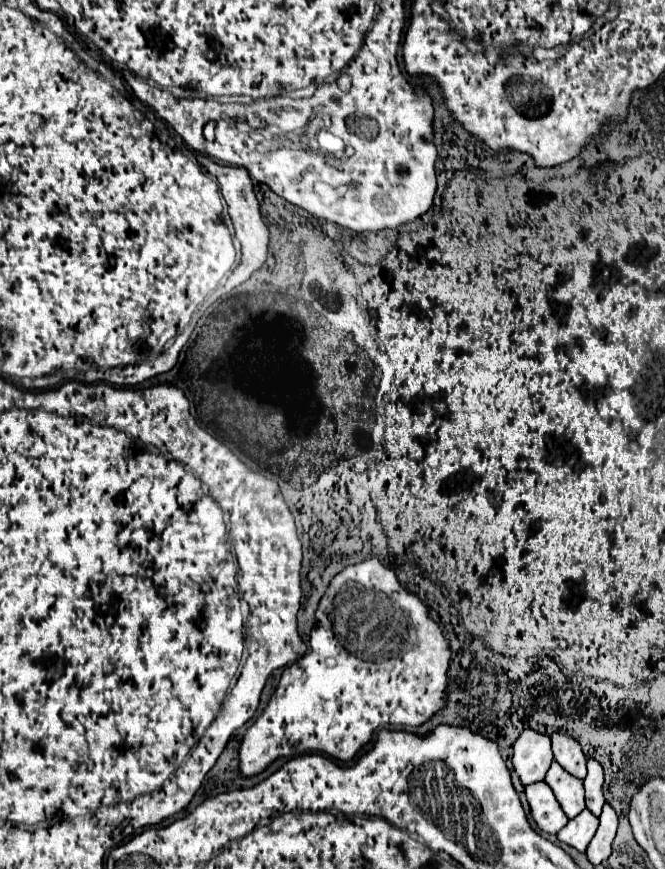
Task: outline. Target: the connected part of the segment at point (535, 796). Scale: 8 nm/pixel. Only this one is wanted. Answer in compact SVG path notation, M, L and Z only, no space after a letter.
M544 781L526 787L526 801L530 805L532 819L544 833L556 835L568 823L562 807L558 807L554 793L550 791L550 787L546 787Z

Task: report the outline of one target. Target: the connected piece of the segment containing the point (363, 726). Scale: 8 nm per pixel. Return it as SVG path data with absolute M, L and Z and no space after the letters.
M368 559L358 565L346 567L338 575L336 591L330 591L330 601L320 601L320 607L316 611L316 621L330 625L316 625L318 629L324 631L314 629L310 633L310 649L296 663L290 663L284 669L282 679L274 695L270 697L268 705L240 741L238 759L240 759L242 777L254 777L262 773L278 757L294 757L300 753L320 751L320 753L328 753L338 761L348 763L356 757L356 753L366 743L370 743L376 729L388 725L420 727L446 707L450 643L442 635L442 627L434 619L430 619L428 607L422 603L422 599L410 593L408 589L404 589L394 569L388 569L380 559Z

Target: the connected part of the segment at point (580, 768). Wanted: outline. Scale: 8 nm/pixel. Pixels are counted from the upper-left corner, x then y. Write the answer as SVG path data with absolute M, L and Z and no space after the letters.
M554 733L552 735L552 753L554 753L554 761L566 773L570 773L578 779L586 777L586 757L576 739L572 739L564 733Z

